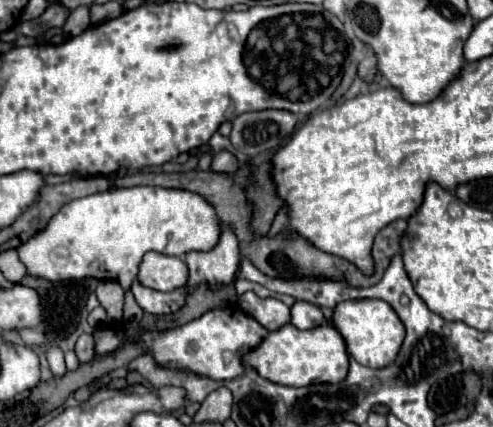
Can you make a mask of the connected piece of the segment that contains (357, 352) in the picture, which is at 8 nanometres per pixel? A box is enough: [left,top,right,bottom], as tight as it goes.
[333,298,405,368]

